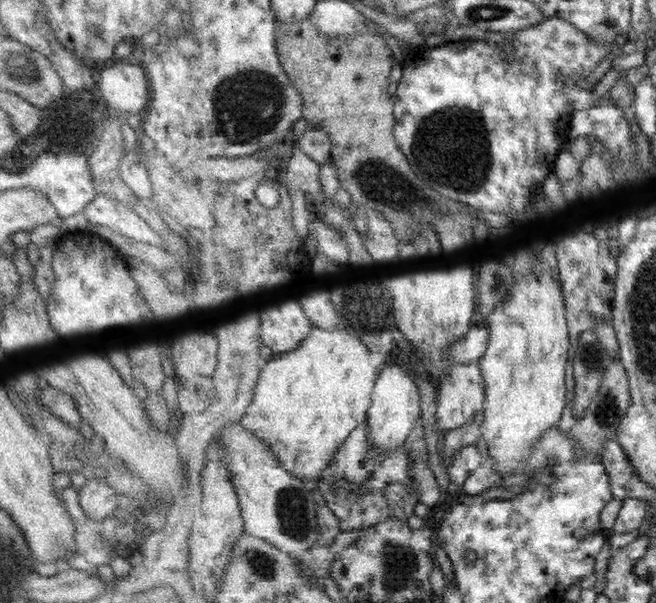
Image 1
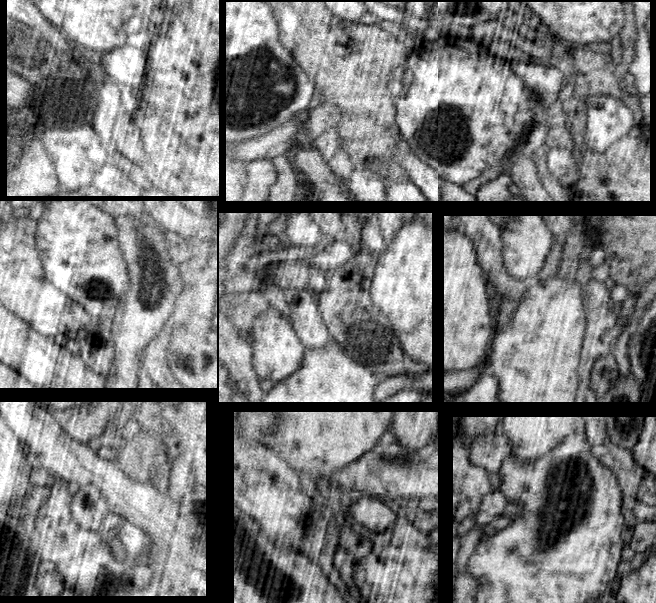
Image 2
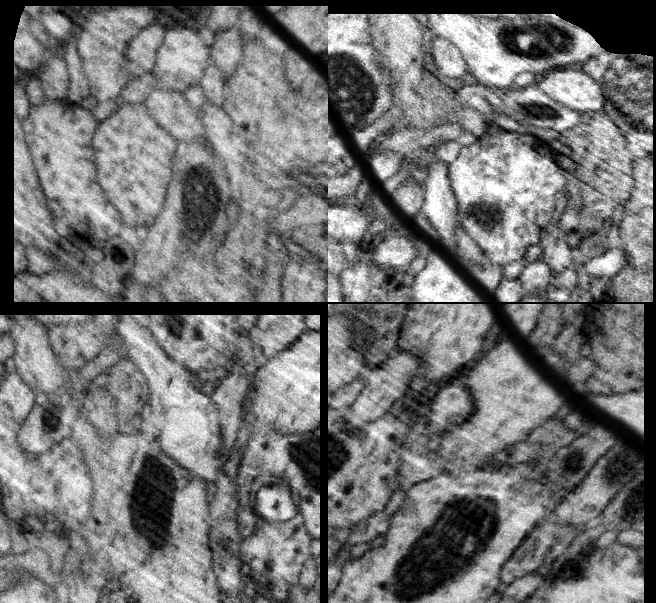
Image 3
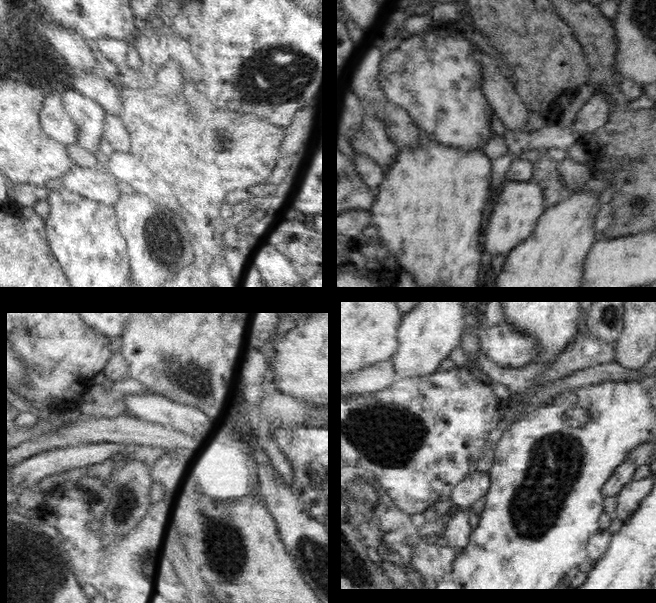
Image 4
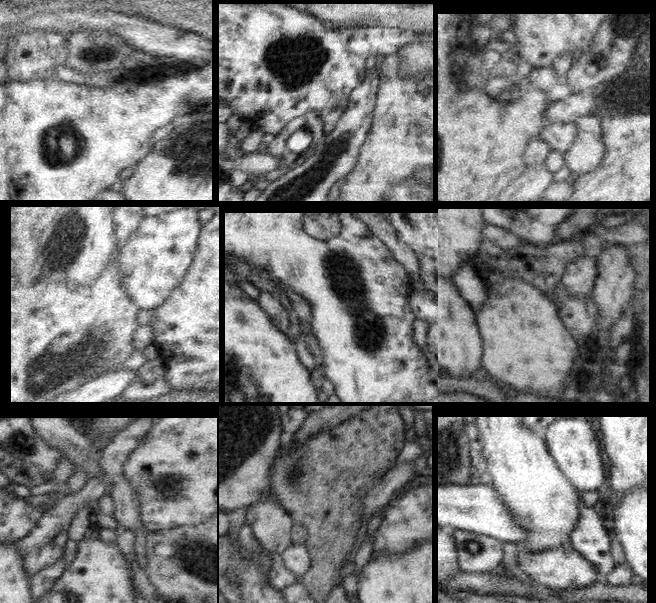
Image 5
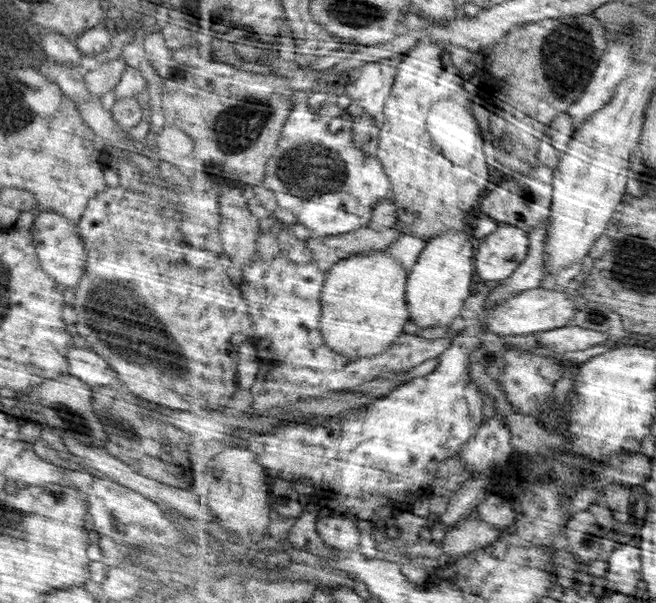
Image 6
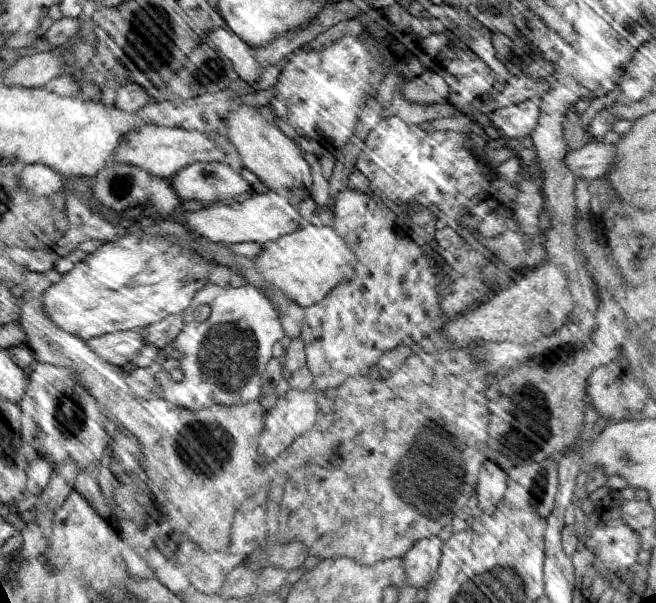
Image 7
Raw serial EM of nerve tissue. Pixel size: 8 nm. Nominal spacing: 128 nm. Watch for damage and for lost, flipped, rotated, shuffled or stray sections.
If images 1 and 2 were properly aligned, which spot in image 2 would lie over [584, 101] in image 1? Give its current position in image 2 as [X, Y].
[573, 85]

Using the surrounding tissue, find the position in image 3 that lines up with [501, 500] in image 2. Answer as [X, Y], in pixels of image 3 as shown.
[395, 522]

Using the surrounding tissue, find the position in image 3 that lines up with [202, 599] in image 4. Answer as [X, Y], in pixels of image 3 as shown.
[115, 540]

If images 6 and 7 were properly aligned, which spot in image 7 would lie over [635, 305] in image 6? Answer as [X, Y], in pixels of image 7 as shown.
[188, 30]

